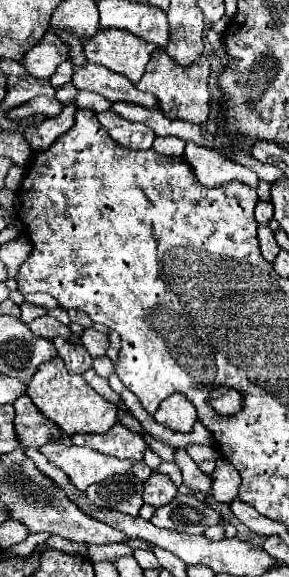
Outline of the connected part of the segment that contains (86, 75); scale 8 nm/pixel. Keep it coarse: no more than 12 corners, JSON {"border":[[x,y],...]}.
{"border":[[99,64],[73,68],[71,84],[111,102],[125,100],[157,108],[125,76]]}

